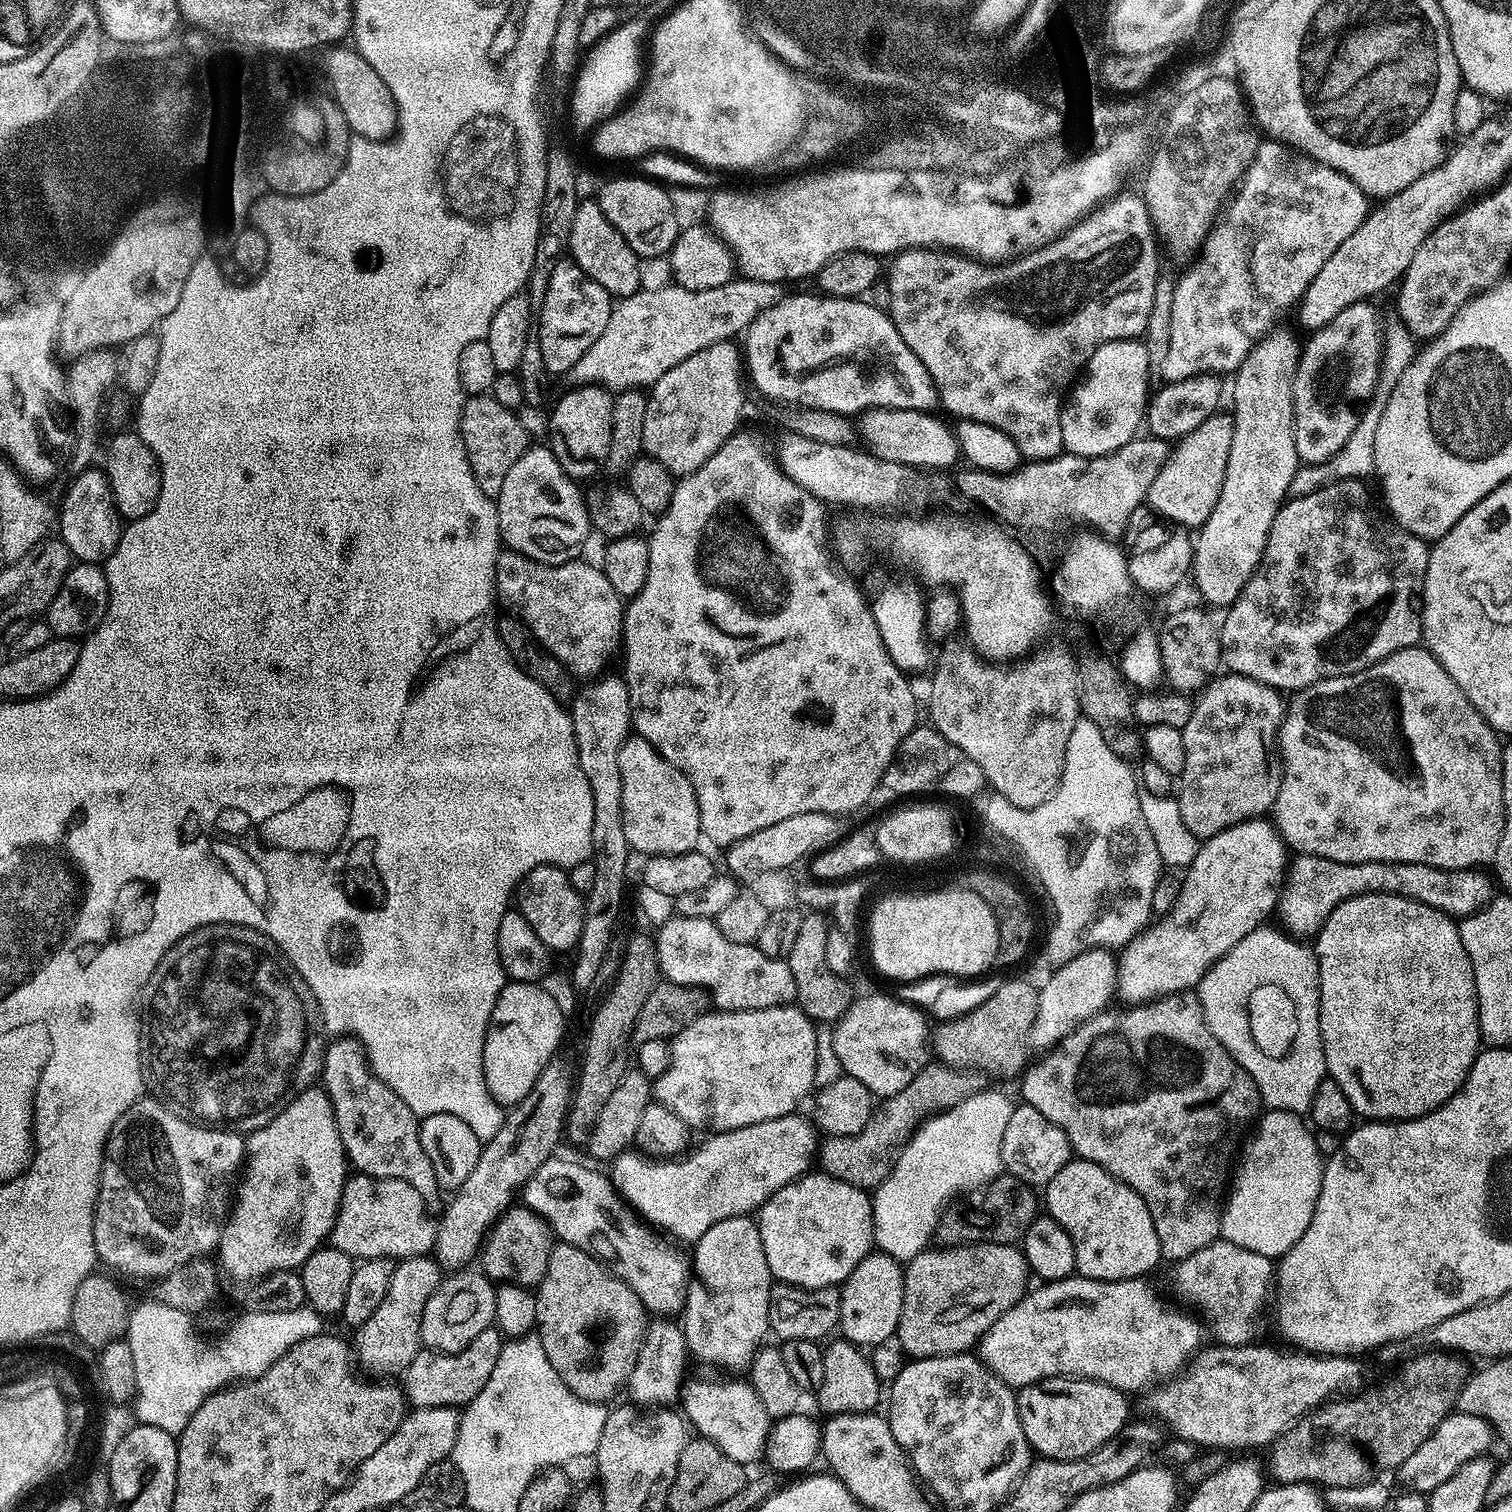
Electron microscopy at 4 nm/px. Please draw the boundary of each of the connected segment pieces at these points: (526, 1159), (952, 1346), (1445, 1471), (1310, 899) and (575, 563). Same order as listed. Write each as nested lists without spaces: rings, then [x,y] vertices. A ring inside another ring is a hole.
[[[553,1062],[551,1064],[547,1064],[547,1066],[544,1067],[542,1070],[542,1074],[538,1074],[538,1078],[534,1082],[534,1086],[530,1090],[530,1094],[526,1094],[526,1098],[522,1098],[522,1102],[520,1104],[515,1105],[505,1115],[504,1121],[502,1122],[502,1130],[498,1130],[498,1134],[494,1134],[494,1138],[492,1140],[487,1141],[481,1147],[480,1149],[480,1157],[478,1158],[478,1166],[474,1166],[473,1172],[470,1174],[470,1178],[466,1178],[466,1182],[462,1182],[462,1186],[458,1189],[458,1191],[455,1193],[456,1196],[453,1198],[452,1201],[449,1202],[448,1204],[448,1209],[447,1204],[446,1207],[443,1209],[444,1212],[444,1217],[439,1217],[438,1220],[438,1227],[436,1229],[436,1246],[434,1249],[434,1259],[437,1264],[440,1265],[441,1269],[444,1270],[464,1270],[469,1267],[468,1264],[477,1259],[478,1253],[483,1245],[484,1238],[485,1236],[488,1235],[491,1227],[493,1224],[496,1223],[497,1220],[500,1219],[500,1216],[503,1214],[503,1212],[508,1211],[510,1205],[513,1203],[512,1200],[515,1198],[517,1199],[518,1193],[523,1189],[524,1185],[528,1183],[529,1178],[536,1173],[538,1170],[538,1166],[542,1166],[545,1162],[547,1162],[550,1159],[553,1159],[554,1153],[552,1152],[556,1148],[556,1143],[559,1142],[560,1136],[562,1140],[562,1133],[565,1131],[566,1128],[566,1117],[568,1114],[568,1106],[572,1102],[572,1094],[574,1091],[574,1072],[572,1069],[572,1072],[570,1069],[567,1068],[566,1065],[564,1064],[559,1064],[559,1062]]]
[[[958,1244],[934,1248],[917,1254],[903,1269],[902,1314],[895,1336],[912,1358],[949,1356],[975,1349],[990,1326],[998,1322],[1003,1312],[1015,1306],[1029,1287],[1030,1269],[1016,1244]]]
[[[1453,1410],[1449,1416],[1442,1418],[1442,1422],[1438,1422],[1434,1434],[1430,1434],[1430,1438],[1426,1438],[1426,1442],[1422,1442],[1422,1446],[1418,1446],[1418,1450],[1406,1458],[1406,1462],[1394,1469],[1394,1476],[1401,1484],[1401,1489],[1431,1494],[1438,1486],[1442,1486],[1442,1482],[1446,1482],[1446,1478],[1454,1478],[1454,1474],[1458,1474],[1466,1462],[1481,1459],[1492,1440],[1494,1444],[1492,1427],[1485,1420],[1474,1414]]]
[[[1297,855],[1296,861],[1289,863],[1284,877],[1284,887],[1278,905],[1279,923],[1283,931],[1296,938],[1312,938],[1330,918],[1330,914],[1342,902],[1367,892],[1389,892],[1395,896],[1405,896],[1434,906],[1447,916],[1463,918],[1473,916],[1480,908],[1485,908],[1494,895],[1494,880],[1487,871],[1476,868],[1462,870],[1442,870],[1425,864],[1383,864],[1382,862],[1362,862],[1347,864],[1334,862],[1317,856]]]
[[[511,550],[501,551],[500,556],[496,560],[496,591],[501,601],[505,600],[510,607],[513,608],[515,615],[524,621],[530,631],[536,636],[537,642],[541,644],[553,656],[558,658],[558,662],[562,662],[564,667],[569,669],[573,677],[580,678],[580,676],[588,676],[584,678],[596,678],[605,671],[604,667],[611,662],[612,659],[617,659],[618,653],[622,648],[622,637],[624,634],[624,609],[626,607],[625,601],[614,590],[614,586],[610,586],[610,578],[606,578],[603,567],[592,564],[584,564],[580,560],[571,560],[568,564],[540,564],[537,560],[531,560],[521,554],[521,552],[514,552]]]

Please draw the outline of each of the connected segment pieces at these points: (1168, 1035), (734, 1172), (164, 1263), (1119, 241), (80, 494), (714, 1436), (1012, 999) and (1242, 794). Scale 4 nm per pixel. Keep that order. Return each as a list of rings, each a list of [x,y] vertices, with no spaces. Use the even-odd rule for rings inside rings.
[[[1195,991],[1175,992],[1173,996],[1162,996],[1158,1000],[1124,1010],[1128,1012],[1112,1011],[1105,1010],[1099,1016],[1091,1016],[1085,1024],[1080,1024],[1065,1040],[1060,1041],[1055,1048],[1043,1055],[1046,1057],[1036,1065],[1033,1063],[1019,1081],[1020,1092],[1024,1095],[1021,1097],[1023,1103],[1034,1106],[1038,1114],[1050,1118],[1050,1122],[1054,1122],[1054,1126],[1058,1126],[1066,1134],[1066,1138],[1072,1143],[1073,1153],[1079,1159],[1089,1160],[1102,1166],[1102,1170],[1109,1172],[1115,1180],[1121,1180],[1126,1186],[1130,1186],[1130,1190],[1134,1190],[1143,1198],[1146,1202],[1146,1210],[1150,1210],[1154,1230],[1158,1234],[1160,1255],[1165,1261],[1185,1260],[1190,1258],[1190,1254],[1198,1254],[1202,1246],[1210,1246],[1214,1241],[1221,1239],[1220,1214],[1222,1201],[1226,1196],[1226,1181],[1230,1176],[1230,1165],[1233,1163],[1232,1151],[1235,1150],[1236,1143],[1238,1143],[1237,1148],[1241,1143],[1240,1135],[1243,1134],[1244,1127],[1248,1123],[1249,1127],[1261,1111],[1262,1101],[1258,1094],[1258,1086],[1254,1086],[1254,1078],[1246,1074],[1243,1066],[1228,1053],[1226,1046],[1222,1046],[1222,1042],[1214,1038],[1204,1017],[1199,995]]]
[[[800,1115],[770,1118],[738,1130],[711,1133],[708,1141],[693,1156],[660,1159],[645,1158],[632,1150],[623,1152],[610,1164],[612,1185],[647,1223],[677,1241],[695,1242],[710,1230],[710,1226],[714,1226],[714,1222],[755,1213],[774,1193],[782,1190],[782,1186],[805,1175],[813,1167],[818,1156],[818,1129],[807,1115]]]
[[[135,1100],[122,1118],[112,1124],[108,1141],[104,1143],[92,1247],[99,1263],[101,1260],[130,1276],[152,1280],[170,1274],[192,1260],[207,1257],[208,1251],[211,1248],[213,1251],[220,1243],[220,1230],[230,1211],[234,1181],[244,1163],[245,1143],[241,1133],[184,1120],[166,1110],[157,1100]]]
[[[1117,194],[1110,200],[1104,201],[1099,208],[1093,208],[1083,220],[1077,221],[1067,231],[1049,241],[1043,247],[1034,248],[1007,262],[988,263],[952,250],[933,250],[932,248],[908,248],[904,252],[895,253],[891,257],[892,265],[887,265],[886,279],[890,290],[890,302],[887,313],[891,316],[898,334],[902,334],[902,342],[914,350],[914,354],[926,366],[930,378],[936,387],[939,403],[944,404],[948,412],[953,412],[956,418],[977,420],[983,424],[994,426],[1010,438],[1014,438],[1014,446],[1018,446],[1021,457],[1025,461],[1053,460],[1065,451],[1062,442],[1062,422],[1060,409],[1063,408],[1066,393],[1073,387],[1074,381],[1088,367],[1088,359],[1106,342],[1115,340],[1135,340],[1143,337],[1148,328],[1150,306],[1154,302],[1154,286],[1158,279],[1160,264],[1156,261],[1158,241],[1152,230],[1152,219],[1144,204],[1143,195],[1124,196]]]
[[[80,470],[73,478],[68,493],[64,496],[60,508],[58,504],[58,524],[60,520],[59,539],[72,551],[77,561],[86,564],[100,564],[108,559],[120,541],[122,517],[116,508],[108,477],[103,471]]]
[[[751,1383],[744,1384],[692,1384],[682,1392],[683,1415],[701,1437],[714,1442],[734,1462],[751,1466],[763,1457],[764,1447],[768,1442],[770,1417],[762,1410],[758,1394],[754,1394]],[[692,1384],[692,1385],[691,1385]],[[696,1427],[696,1428],[695,1428]]]
[[[1005,979],[999,989],[976,1009],[935,1025],[930,1036],[935,1059],[948,1068],[978,1072],[988,1078],[1001,1076],[1008,1080],[1011,1076],[1019,1077],[1029,1063],[1028,1039],[1038,1014],[1039,997],[1035,983]]]
[[[1220,674],[1199,693],[1192,705],[1193,713],[1182,729],[1186,742],[1186,766],[1178,778],[1178,799],[1186,830],[1203,842],[1214,834],[1222,834],[1235,824],[1267,817],[1276,804],[1282,761],[1268,753],[1268,736],[1275,737],[1284,721],[1286,700],[1277,689],[1245,676]]]

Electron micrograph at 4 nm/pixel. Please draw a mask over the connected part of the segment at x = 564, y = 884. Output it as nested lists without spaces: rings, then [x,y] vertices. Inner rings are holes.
[[[543,864],[530,870],[525,874],[514,900],[520,903],[517,904],[518,911],[526,918],[526,922],[534,926],[534,934],[538,934],[538,938],[542,938],[544,945],[553,953],[571,953],[579,945],[585,897],[572,885],[565,869]]]

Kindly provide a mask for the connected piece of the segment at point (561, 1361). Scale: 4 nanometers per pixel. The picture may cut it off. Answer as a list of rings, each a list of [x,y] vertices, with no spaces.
[[[563,1242],[553,1243],[552,1253],[546,1266],[546,1274],[534,1292],[536,1298],[535,1335],[540,1337],[542,1350],[550,1358],[550,1366],[570,1386],[578,1398],[588,1400],[591,1404],[604,1404],[628,1383],[628,1375],[638,1362],[638,1350],[644,1341],[644,1333],[650,1323],[649,1313],[644,1303],[616,1276],[613,1276],[600,1261],[590,1254],[578,1250],[578,1246]]]

